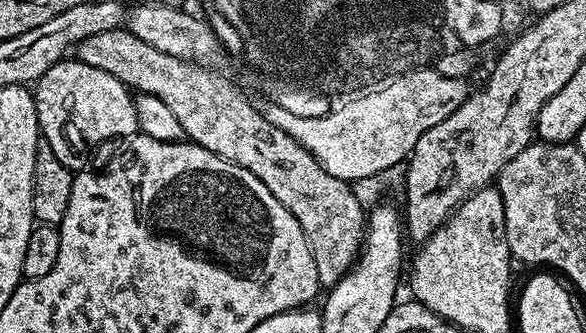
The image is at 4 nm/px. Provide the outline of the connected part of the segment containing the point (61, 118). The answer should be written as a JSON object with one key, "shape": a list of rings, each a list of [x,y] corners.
{"shape":[[[76,60],[59,61],[43,72],[32,92],[40,137],[51,144],[51,152],[55,152],[55,156],[59,156],[69,170],[76,171],[82,165],[69,139],[69,126],[93,142],[101,142],[104,138],[128,140],[138,133],[137,103],[130,87],[122,84],[111,72],[91,68],[91,64]]]}

